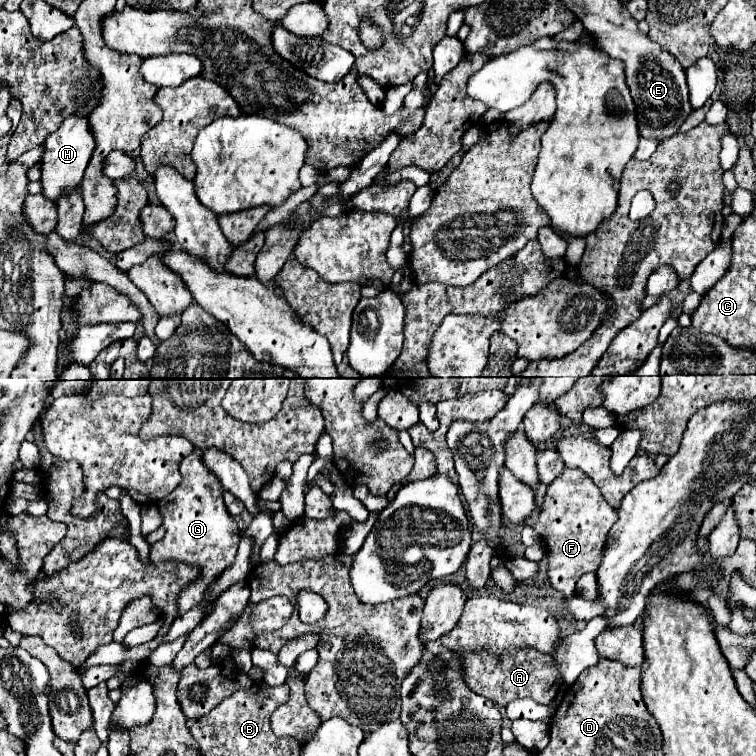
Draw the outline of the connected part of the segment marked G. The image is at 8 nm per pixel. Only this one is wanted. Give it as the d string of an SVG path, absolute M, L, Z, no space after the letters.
M196 448L190 456L180 462L182 482L160 502L156 502L158 512L162 516L162 526L166 530L164 538L150 548L150 560L154 564L160 562L182 562L186 566L194 566L200 574L188 582L176 598L178 616L184 616L188 610L202 606L208 588L216 582L216 578L234 564L238 542L240 542L240 528L236 520L226 512L222 500L222 486L218 478L214 478L200 460L200 450Z

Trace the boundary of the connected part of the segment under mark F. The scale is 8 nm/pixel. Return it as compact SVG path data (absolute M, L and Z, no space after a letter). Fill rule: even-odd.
M566 468L548 488L542 512L534 530L542 536L550 558L548 578L550 584L564 596L576 592L576 580L586 572L596 572L606 534L618 520L618 512L606 504L598 486L578 468Z

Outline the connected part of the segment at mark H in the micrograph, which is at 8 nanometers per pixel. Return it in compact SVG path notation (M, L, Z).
M70 114L56 132L48 134L44 144L46 144L46 152L42 156L42 194L56 202L62 194L66 194L76 184L80 184L84 170L96 150L96 140L88 124L88 118Z

